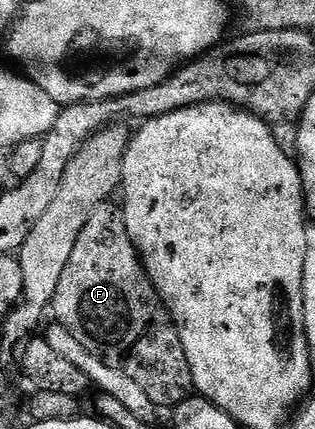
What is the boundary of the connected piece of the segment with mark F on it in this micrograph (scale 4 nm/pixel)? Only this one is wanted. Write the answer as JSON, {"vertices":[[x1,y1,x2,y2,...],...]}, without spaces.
{"vertices":[[111,201,95,209,92,217,88,217,88,225,80,229,80,238,76,240,76,249,72,249,72,258,60,276,60,285,56,285,52,315,57,322,88,353,100,357,104,365,112,365,112,369,120,369,132,381,137,381,152,397,154,406,159,409,172,409,180,401,189,399,195,394,192,381,192,369,188,369,188,357,184,357,184,345,180,345,180,333,170,316,170,310,152,285,148,273,138,256,138,250,132,245,132,237,128,237,126,212,117,202]]}

